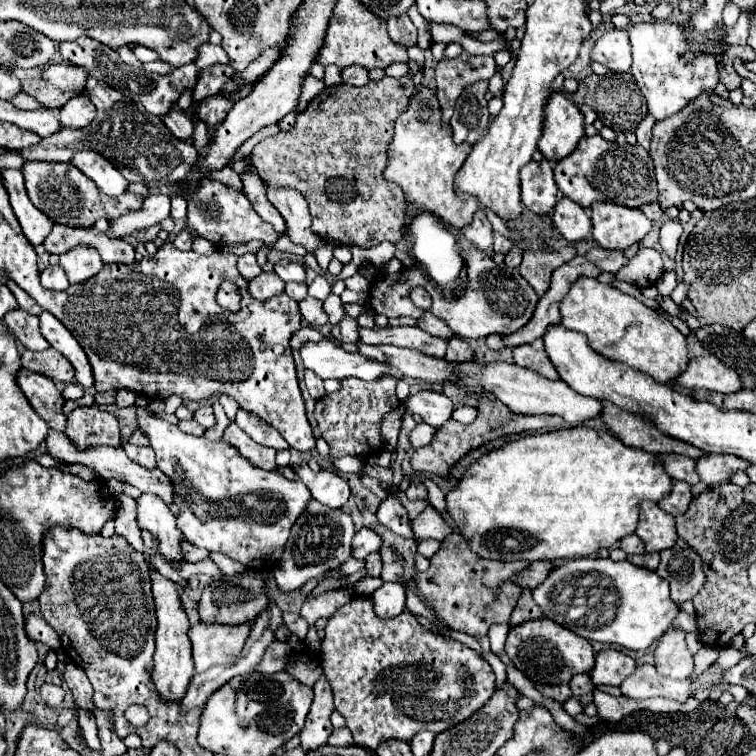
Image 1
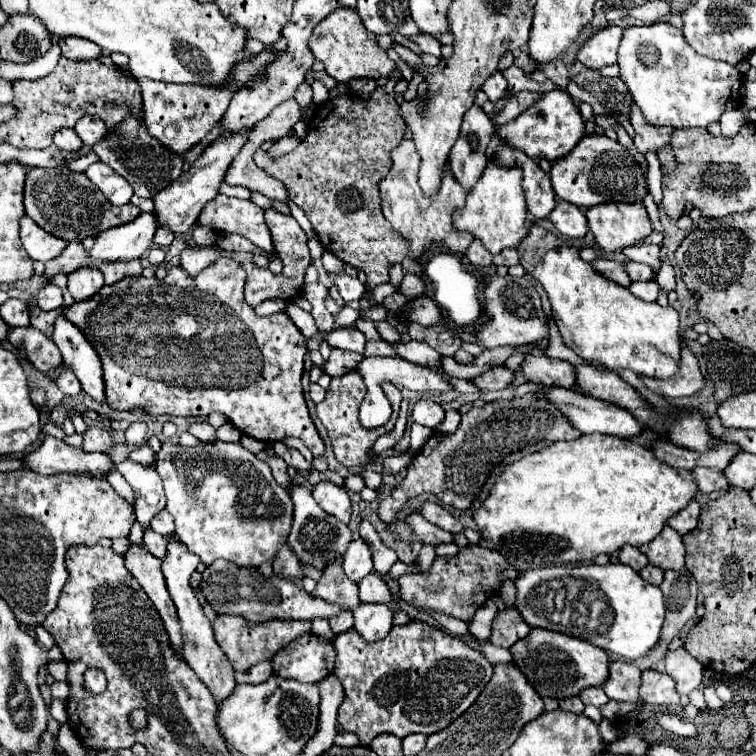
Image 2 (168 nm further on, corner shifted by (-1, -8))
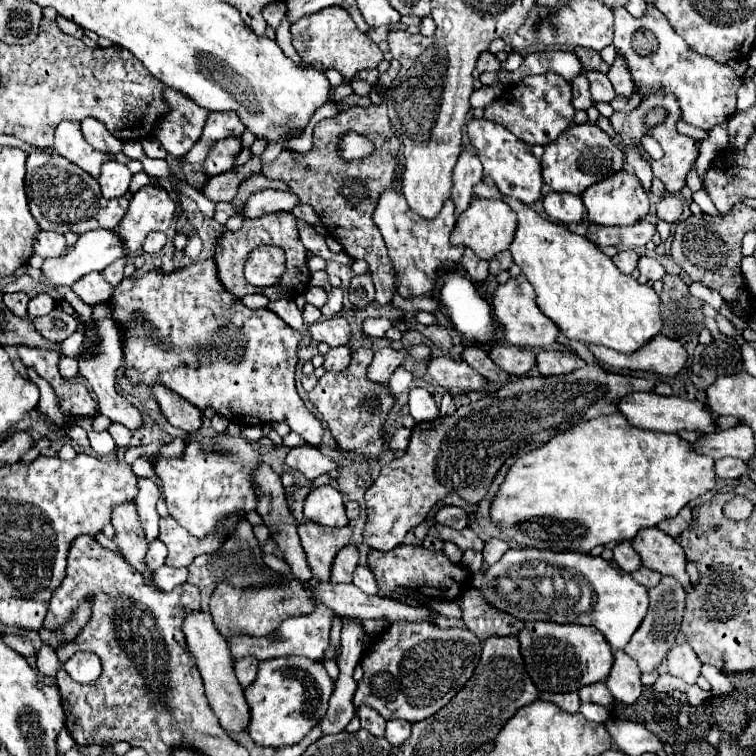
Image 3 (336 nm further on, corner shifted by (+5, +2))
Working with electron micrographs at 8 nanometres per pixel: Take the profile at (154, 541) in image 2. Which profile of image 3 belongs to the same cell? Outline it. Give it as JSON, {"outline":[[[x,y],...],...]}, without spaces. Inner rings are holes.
{"outline":[[[158,539],[156,543],[152,543],[150,545],[150,549],[148,549],[145,562],[147,568],[150,571],[155,571],[159,567],[165,564],[166,560],[166,545]]]}

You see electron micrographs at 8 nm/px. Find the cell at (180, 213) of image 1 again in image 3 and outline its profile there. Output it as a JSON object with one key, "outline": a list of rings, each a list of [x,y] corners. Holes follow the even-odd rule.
{"outline":[[[150,233],[148,237],[146,237],[146,241],[144,241],[144,245],[142,245],[142,251],[144,253],[158,253],[162,247],[164,247],[164,243],[166,243],[166,235],[164,233]]]}

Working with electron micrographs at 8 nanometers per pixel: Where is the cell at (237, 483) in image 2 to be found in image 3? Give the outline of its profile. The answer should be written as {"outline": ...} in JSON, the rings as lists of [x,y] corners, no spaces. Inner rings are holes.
{"outline":[[[230,425],[226,429],[226,433],[218,435],[216,439],[192,439],[188,445],[186,445],[186,453],[184,457],[178,457],[178,459],[160,459],[156,463],[156,475],[160,477],[162,481],[162,489],[164,489],[164,497],[166,497],[166,505],[168,505],[168,513],[186,529],[190,531],[192,535],[196,537],[204,537],[208,535],[210,531],[216,529],[218,523],[220,529],[230,535],[234,523],[238,519],[246,519],[246,513],[250,509],[256,507],[256,495],[252,493],[252,469],[248,469],[248,465],[258,465],[260,463],[260,455],[258,451],[252,449],[250,443],[246,443],[242,437],[240,437],[240,427],[236,425]]]}

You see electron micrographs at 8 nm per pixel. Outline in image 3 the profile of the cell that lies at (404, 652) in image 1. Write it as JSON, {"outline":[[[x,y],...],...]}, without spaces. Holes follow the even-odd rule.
{"outline":[[[392,623],[362,657],[364,677],[356,689],[356,707],[370,705],[384,719],[422,721],[440,711],[472,677],[482,641],[470,629],[440,629],[432,623]]]}

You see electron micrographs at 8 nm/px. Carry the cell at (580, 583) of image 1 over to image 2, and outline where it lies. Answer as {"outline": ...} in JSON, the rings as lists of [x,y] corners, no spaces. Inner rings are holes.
{"outline":[[[622,563],[536,567],[518,577],[516,589],[516,609],[530,627],[578,637],[628,661],[644,657],[660,639],[666,613],[664,595],[660,587],[646,583]]]}

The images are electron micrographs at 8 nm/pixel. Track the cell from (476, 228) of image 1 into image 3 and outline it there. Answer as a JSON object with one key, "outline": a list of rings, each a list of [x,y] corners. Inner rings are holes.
{"outline":[[[466,249],[464,251],[464,257],[462,257],[462,267],[466,271],[466,275],[472,279],[472,281],[486,281],[488,277],[488,263],[486,261],[480,261],[472,249]]]}

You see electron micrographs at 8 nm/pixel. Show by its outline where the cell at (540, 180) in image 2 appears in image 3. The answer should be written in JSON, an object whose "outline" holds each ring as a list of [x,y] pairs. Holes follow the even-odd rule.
{"outline":[[[470,119],[468,121],[468,135],[470,143],[476,149],[476,155],[480,157],[484,165],[484,179],[498,185],[502,195],[520,199],[522,203],[536,203],[540,201],[540,189],[542,189],[542,175],[540,175],[540,161],[532,155],[532,147],[520,139],[514,137],[504,125],[498,125],[488,119]]]}

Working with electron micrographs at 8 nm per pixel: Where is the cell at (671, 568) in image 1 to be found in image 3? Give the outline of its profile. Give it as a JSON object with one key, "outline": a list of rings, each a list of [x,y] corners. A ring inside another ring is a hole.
{"outline":[[[662,577],[660,585],[650,589],[648,595],[650,595],[648,613],[646,613],[640,629],[636,629],[636,633],[632,635],[632,639],[624,647],[624,653],[628,653],[638,663],[640,673],[654,671],[666,659],[668,651],[672,649],[672,645],[676,641],[680,621],[682,621],[682,613],[684,613],[684,587],[676,579]]]}

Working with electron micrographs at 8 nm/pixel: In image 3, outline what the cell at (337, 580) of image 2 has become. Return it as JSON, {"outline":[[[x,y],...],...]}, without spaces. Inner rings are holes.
{"outline":[[[306,521],[298,525],[298,535],[308,555],[308,563],[312,565],[312,571],[316,573],[316,577],[320,577],[320,581],[328,581],[332,557],[336,557],[336,553],[348,545],[352,529],[324,529],[312,521]]]}

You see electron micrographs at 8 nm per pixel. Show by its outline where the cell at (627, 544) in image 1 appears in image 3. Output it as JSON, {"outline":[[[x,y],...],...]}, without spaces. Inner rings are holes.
{"outline":[[[622,541],[622,543],[618,543],[618,545],[614,547],[614,561],[616,561],[618,567],[620,567],[622,571],[626,571],[626,573],[632,573],[632,571],[636,571],[636,569],[642,565],[640,555],[636,555],[634,549],[632,549],[632,545],[626,543],[626,541]]]}

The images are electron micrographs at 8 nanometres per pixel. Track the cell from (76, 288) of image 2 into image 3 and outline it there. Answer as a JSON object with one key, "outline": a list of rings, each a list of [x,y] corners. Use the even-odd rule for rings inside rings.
{"outline":[[[90,273],[72,285],[72,291],[86,303],[86,305],[104,305],[110,301],[114,287],[104,281],[100,273]]]}

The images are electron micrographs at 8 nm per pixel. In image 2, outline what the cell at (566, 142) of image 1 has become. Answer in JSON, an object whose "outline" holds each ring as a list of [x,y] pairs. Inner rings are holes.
{"outline":[[[550,91],[544,93],[544,97],[536,105],[528,107],[516,121],[500,125],[498,131],[502,139],[524,151],[528,157],[548,159],[550,163],[554,163],[568,155],[584,137],[584,119],[580,117],[580,111],[566,91]]]}

